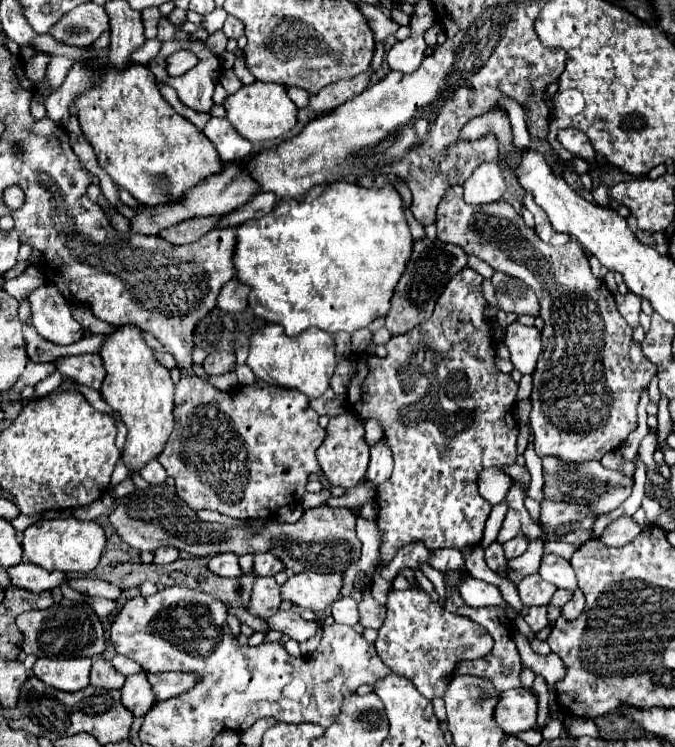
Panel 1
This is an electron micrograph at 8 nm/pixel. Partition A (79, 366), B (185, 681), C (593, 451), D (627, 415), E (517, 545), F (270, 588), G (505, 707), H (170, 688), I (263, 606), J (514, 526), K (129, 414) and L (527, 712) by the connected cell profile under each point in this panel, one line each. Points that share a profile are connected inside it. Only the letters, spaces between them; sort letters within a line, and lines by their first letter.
A
B H
C D
E
F I
G L
J
K

